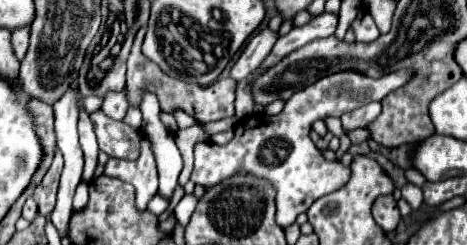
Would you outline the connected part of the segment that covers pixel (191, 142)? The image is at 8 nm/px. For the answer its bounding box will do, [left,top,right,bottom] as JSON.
[176,126,206,186]

